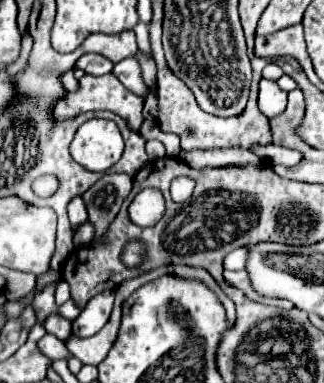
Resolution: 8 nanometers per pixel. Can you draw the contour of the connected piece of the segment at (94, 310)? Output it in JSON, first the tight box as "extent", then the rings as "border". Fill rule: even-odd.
{"extent":[71,291,113,339],"border":[[[113,291],[97,293],[85,305],[85,311],[73,321],[71,335],[79,337],[79,339],[95,335],[107,323],[109,315],[111,315],[111,307],[113,307]]]}

